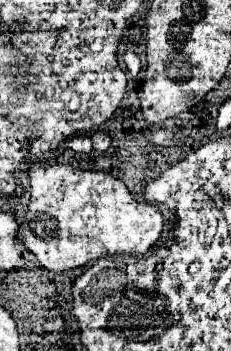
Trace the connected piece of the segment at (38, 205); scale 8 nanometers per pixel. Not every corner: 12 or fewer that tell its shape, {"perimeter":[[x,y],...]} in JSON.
{"perimeter":[[29,174],[17,240],[53,272],[145,254],[163,216],[111,174]]}

